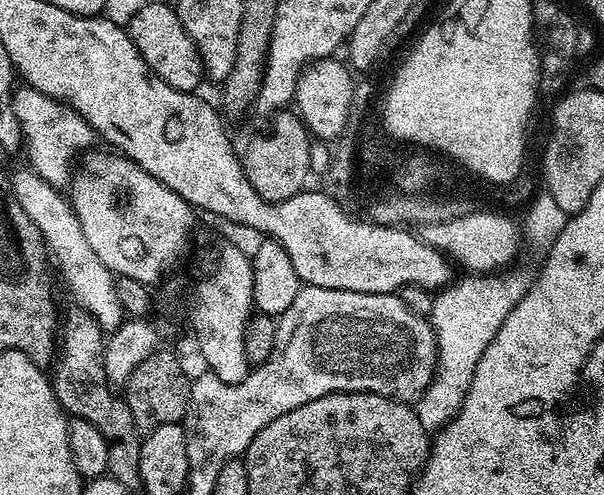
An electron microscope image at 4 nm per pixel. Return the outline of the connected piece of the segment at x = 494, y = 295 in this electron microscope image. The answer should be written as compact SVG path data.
M515 268L465 275L461 282L458 280L450 284L434 296L427 320L432 325L437 340L437 371L433 374L431 384L414 404L420 423L430 433L448 424L450 418L461 408L474 377L474 369L483 351L487 351L487 343L495 339L499 327L503 327L503 319L511 315L515 303L519 303L528 291L530 274Z

